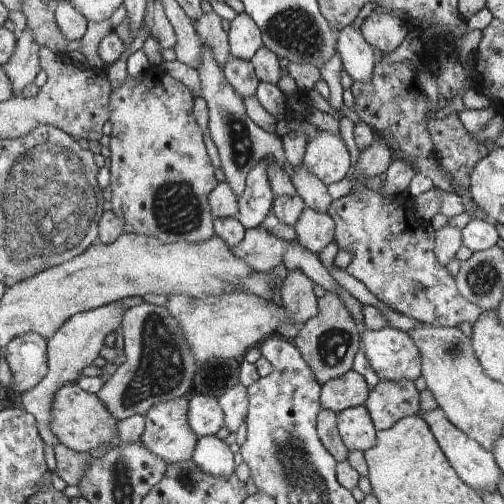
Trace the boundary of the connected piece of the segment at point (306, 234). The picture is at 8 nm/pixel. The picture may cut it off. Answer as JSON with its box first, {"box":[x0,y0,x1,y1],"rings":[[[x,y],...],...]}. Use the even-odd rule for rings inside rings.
{"box":[296,207,336,254],"rings":[[[305,207],[296,221],[296,242],[312,254],[319,254],[336,241],[336,222],[329,212],[316,212]]]}

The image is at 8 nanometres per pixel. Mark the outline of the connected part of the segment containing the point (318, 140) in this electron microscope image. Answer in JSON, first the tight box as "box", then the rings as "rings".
{"box":[301,132,352,186],"rings":[[[318,132],[305,146],[301,164],[326,186],[350,176],[352,159],[341,134]]]}

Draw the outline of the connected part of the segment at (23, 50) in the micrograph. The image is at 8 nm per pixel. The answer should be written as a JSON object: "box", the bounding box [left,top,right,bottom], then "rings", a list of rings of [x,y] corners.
{"box":[5,26,41,96],"rings":[[[26,26],[17,39],[16,50],[12,58],[6,63],[5,72],[13,82],[14,96],[19,96],[23,88],[34,82],[38,71],[41,70],[38,61],[39,44],[34,38],[34,32]]]}

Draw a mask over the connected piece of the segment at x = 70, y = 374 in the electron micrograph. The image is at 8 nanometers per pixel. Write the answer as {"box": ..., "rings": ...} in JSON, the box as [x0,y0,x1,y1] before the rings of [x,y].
{"box":[17,301,127,445],"rings":[[[117,301],[80,312],[66,320],[60,330],[47,339],[48,366],[46,376],[32,390],[23,392],[17,398],[18,404],[36,417],[37,428],[41,434],[40,438],[45,444],[56,445],[61,443],[52,429],[53,400],[57,396],[57,391],[60,391],[65,384],[77,382],[82,377],[82,370],[86,366],[90,366],[101,354],[102,347],[105,346],[104,338],[110,332],[120,330],[125,320],[126,311],[127,309],[123,308]]]}

